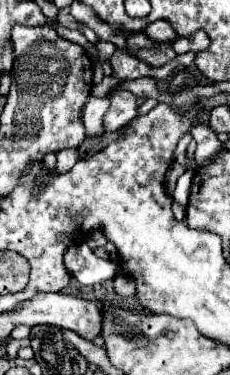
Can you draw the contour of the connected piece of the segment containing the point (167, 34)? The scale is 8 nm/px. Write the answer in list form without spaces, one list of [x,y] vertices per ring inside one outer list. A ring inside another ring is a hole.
[[[161,20],[147,26],[141,34],[153,42],[173,42],[177,38],[177,34],[173,34],[173,26],[169,26],[169,22],[161,22]]]

